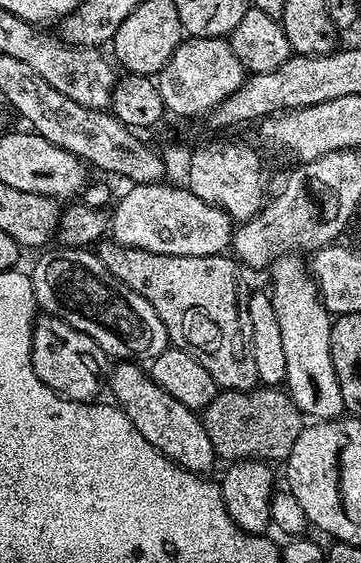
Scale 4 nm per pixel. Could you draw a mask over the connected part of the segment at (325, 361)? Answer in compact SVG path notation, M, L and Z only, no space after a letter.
M302 256L276 257L275 262L269 267L269 274L271 273L269 296L273 303L273 312L277 315L277 324L281 326L281 344L285 351L285 371L287 372L285 389L291 394L293 403L302 411L304 418L332 421L334 417L342 417L345 413L341 387L337 383L337 371L333 371L333 355L331 354L333 317L319 298L319 289L315 286L315 278L312 277L310 268L299 257Z

